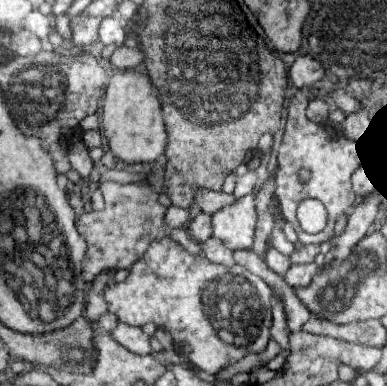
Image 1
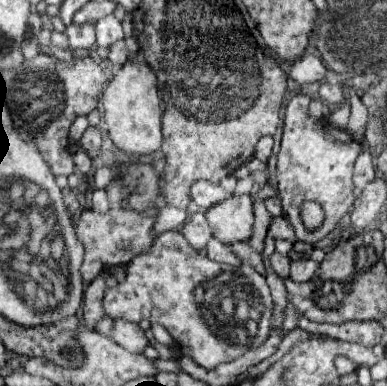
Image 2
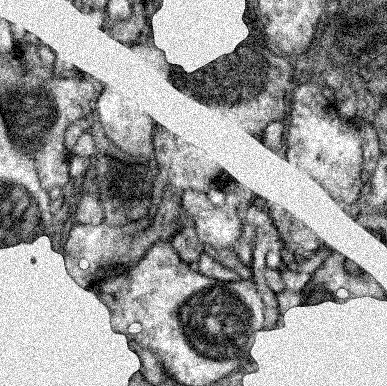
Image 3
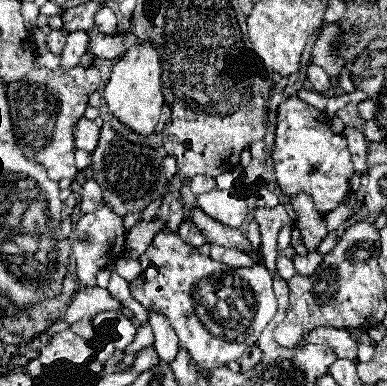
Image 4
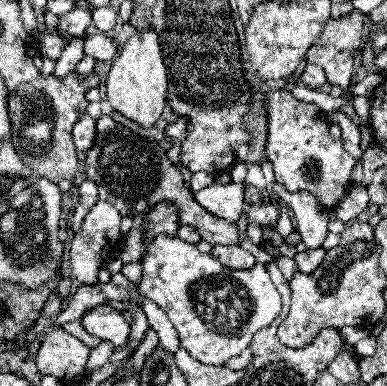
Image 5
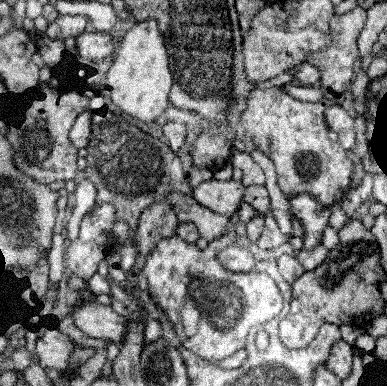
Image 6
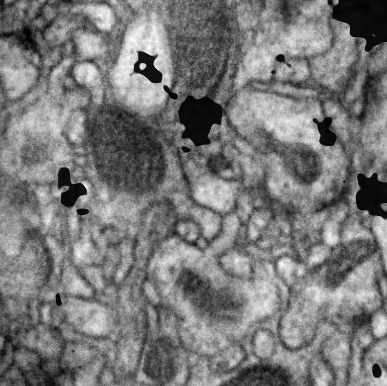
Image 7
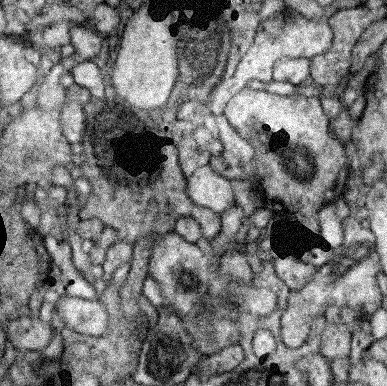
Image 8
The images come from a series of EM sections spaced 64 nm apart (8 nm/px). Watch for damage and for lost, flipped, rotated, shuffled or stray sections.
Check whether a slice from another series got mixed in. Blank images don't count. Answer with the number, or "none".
none

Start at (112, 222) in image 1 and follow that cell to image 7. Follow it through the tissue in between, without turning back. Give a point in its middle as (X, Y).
(84, 253)

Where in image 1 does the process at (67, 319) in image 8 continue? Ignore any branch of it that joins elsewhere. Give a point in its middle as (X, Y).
(133, 339)

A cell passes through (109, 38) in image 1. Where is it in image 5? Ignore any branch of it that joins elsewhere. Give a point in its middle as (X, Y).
(104, 18)

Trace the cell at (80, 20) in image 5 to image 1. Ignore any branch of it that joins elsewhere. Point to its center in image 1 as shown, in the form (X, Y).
(107, 5)

